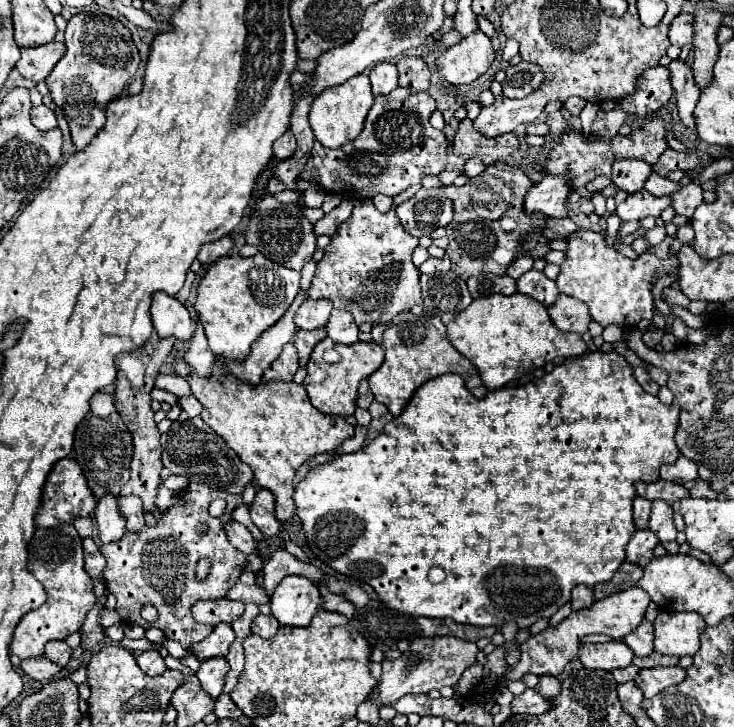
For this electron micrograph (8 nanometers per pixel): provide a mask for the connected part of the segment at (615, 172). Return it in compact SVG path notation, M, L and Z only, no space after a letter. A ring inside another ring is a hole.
M624 158L624 160L616 160L612 166L612 182L630 194L642 190L650 174L652 168L646 166L646 162L638 162L638 160Z

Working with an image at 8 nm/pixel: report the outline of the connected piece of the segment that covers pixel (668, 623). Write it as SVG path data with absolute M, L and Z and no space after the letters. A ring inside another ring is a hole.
M660 612L654 620L654 650L668 656L694 656L706 622L696 612Z

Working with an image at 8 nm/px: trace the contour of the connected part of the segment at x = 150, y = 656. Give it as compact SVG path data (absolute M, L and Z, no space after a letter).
M148 650L148 652L142 652L138 654L136 658L140 670L148 676L160 676L164 670L166 670L166 664L164 664L164 658L160 656L158 650Z

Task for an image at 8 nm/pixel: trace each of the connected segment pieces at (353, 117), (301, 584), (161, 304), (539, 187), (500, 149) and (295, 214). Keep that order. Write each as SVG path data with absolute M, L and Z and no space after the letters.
M358 74L340 86L326 88L318 98L314 98L312 110L308 116L316 140L328 148L340 148L346 142L354 140L362 132L366 114L372 104L374 104L374 96L370 92L370 80L366 74Z
M292 574L276 586L270 606L280 624L308 626L322 608L322 594L316 582Z
M156 292L152 296L152 324L160 338L174 336L178 342L188 342L194 334L194 320L190 318L188 308L174 296Z
M546 176L542 182L534 184L524 200L528 214L542 212L554 218L566 218L566 192L570 190L570 176Z
M470 118L460 120L458 132L452 138L450 154L460 158L480 158L486 166L512 156L520 148L520 140L516 134L502 134L496 138L486 138L478 134L472 126Z
M264 196L258 200L256 210L250 216L246 244L256 244L268 260L300 272L302 266L312 260L316 250L316 236L312 232L312 224L302 216L302 202L280 204L272 196Z

